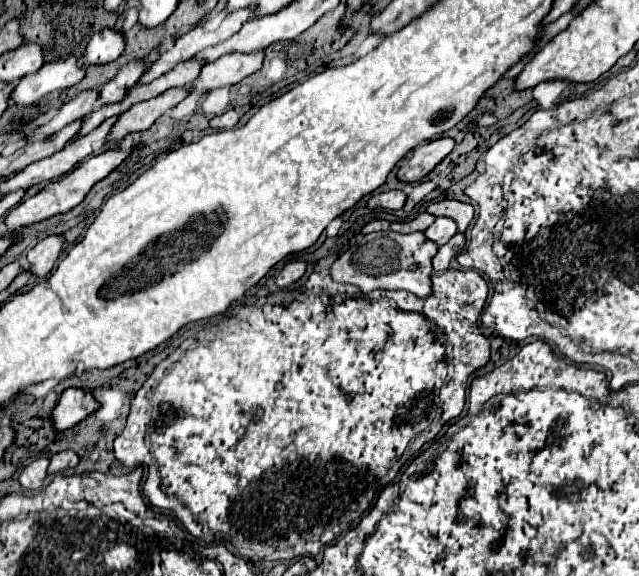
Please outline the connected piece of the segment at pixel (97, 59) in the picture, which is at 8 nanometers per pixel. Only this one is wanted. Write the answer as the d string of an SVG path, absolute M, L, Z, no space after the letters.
M103 30L89 40L87 50L81 58L83 68L109 64L121 56L123 48L125 48L125 40L119 30Z

